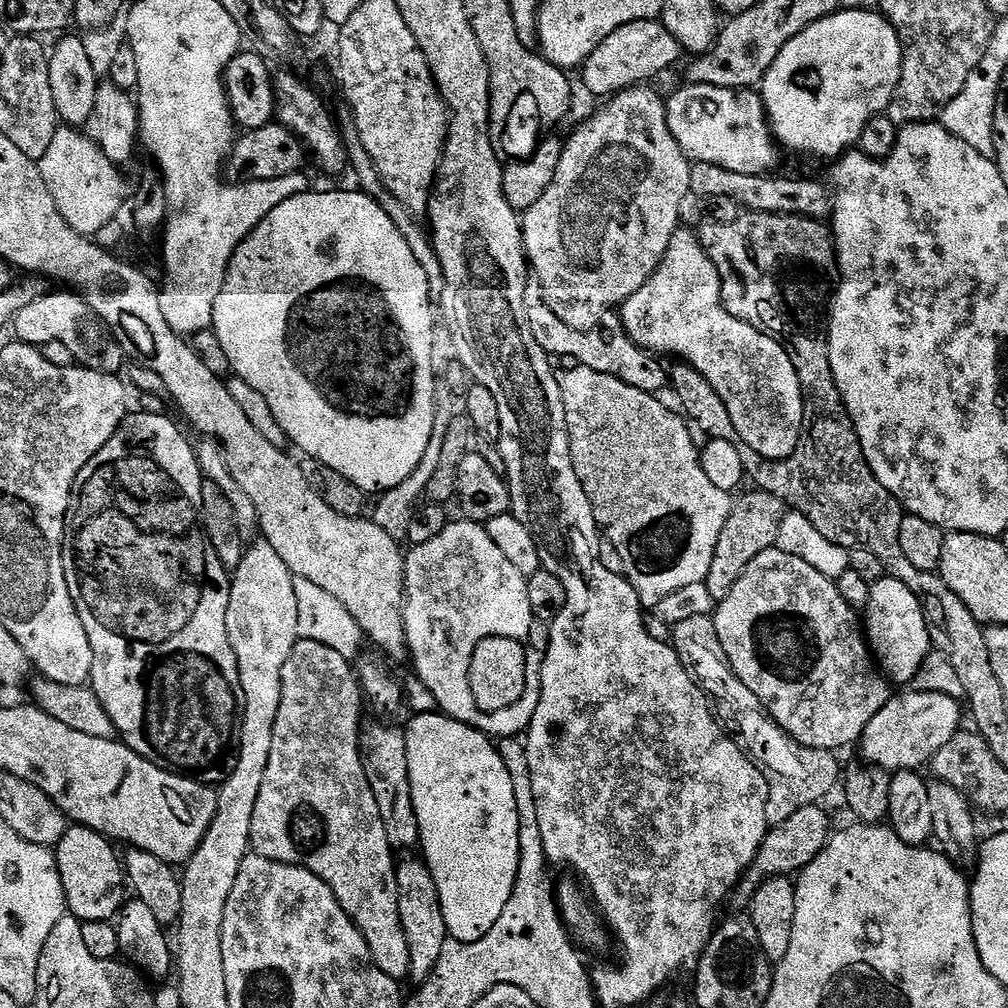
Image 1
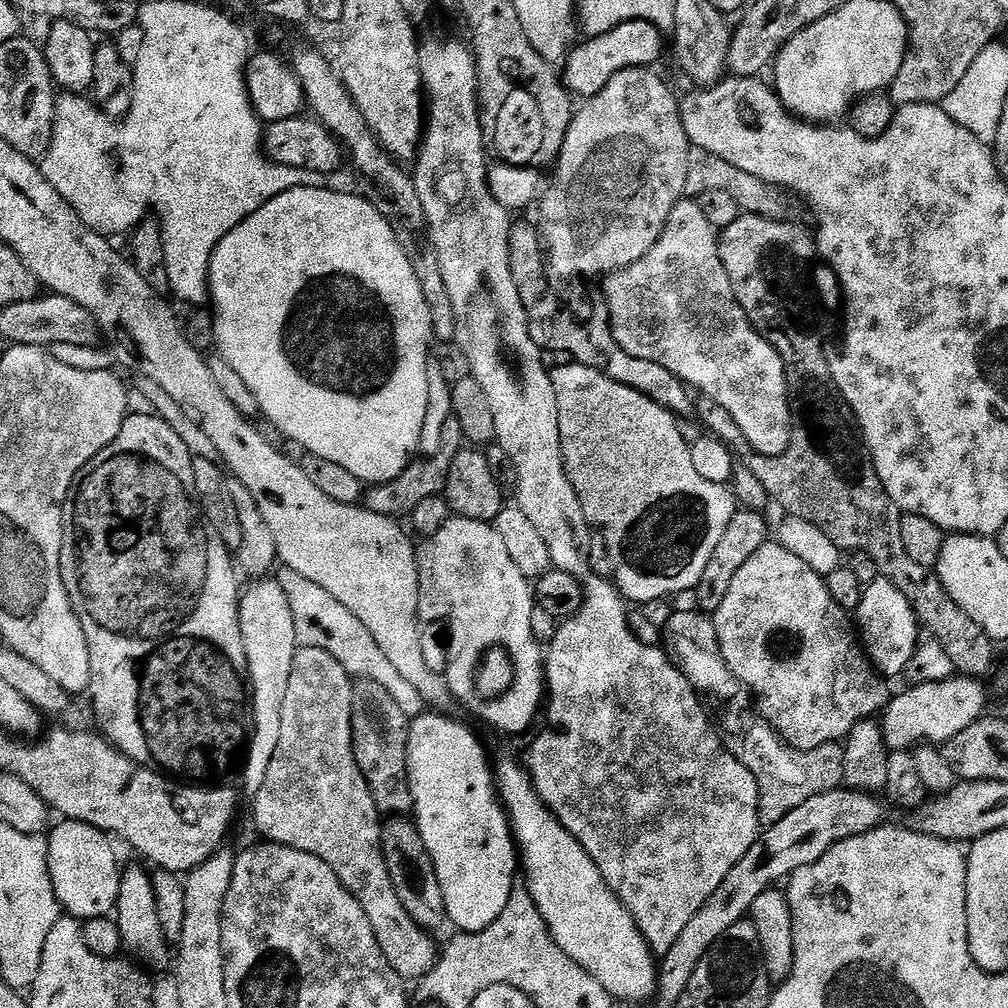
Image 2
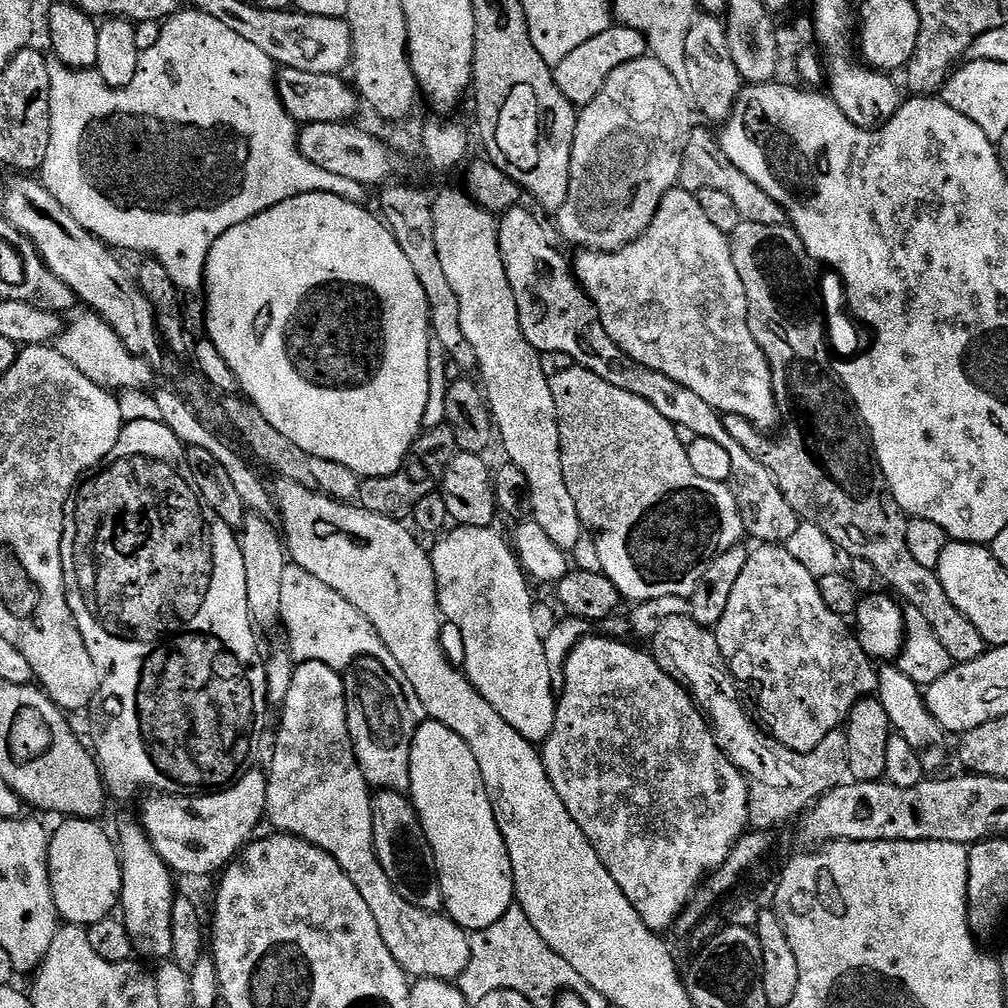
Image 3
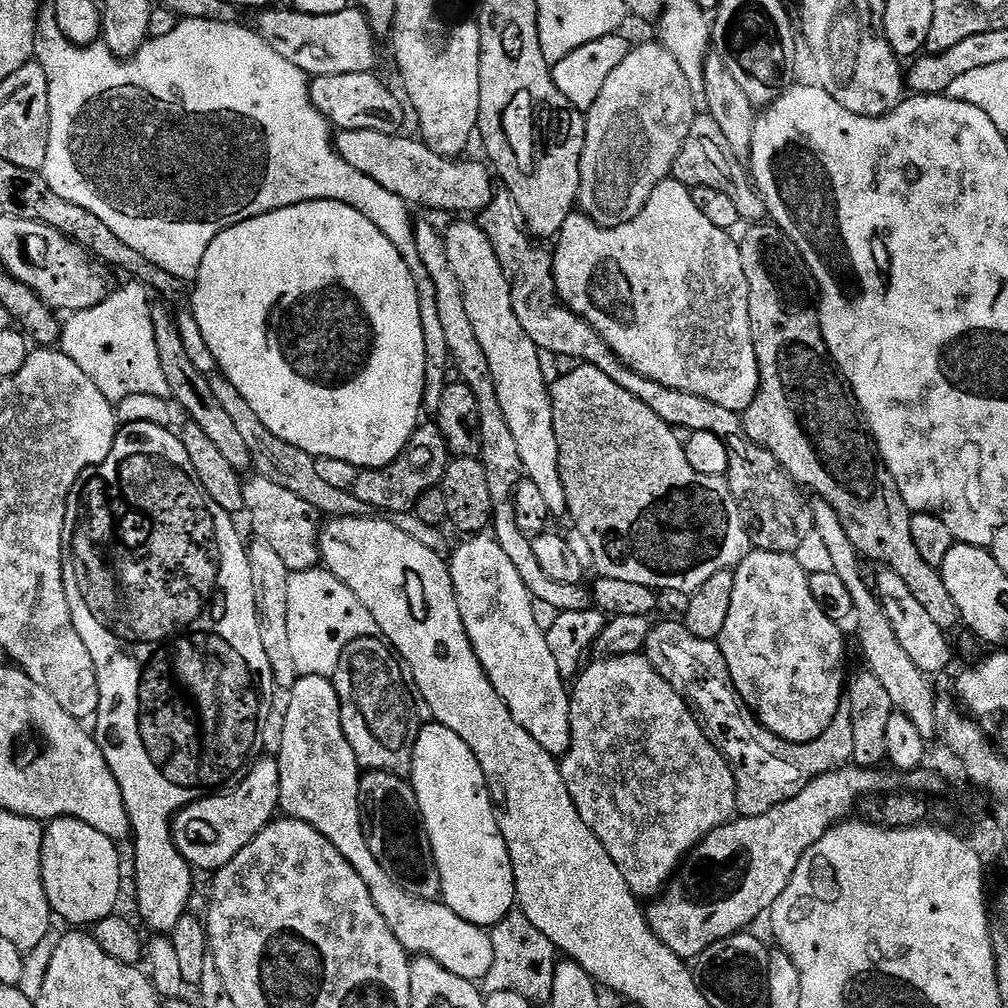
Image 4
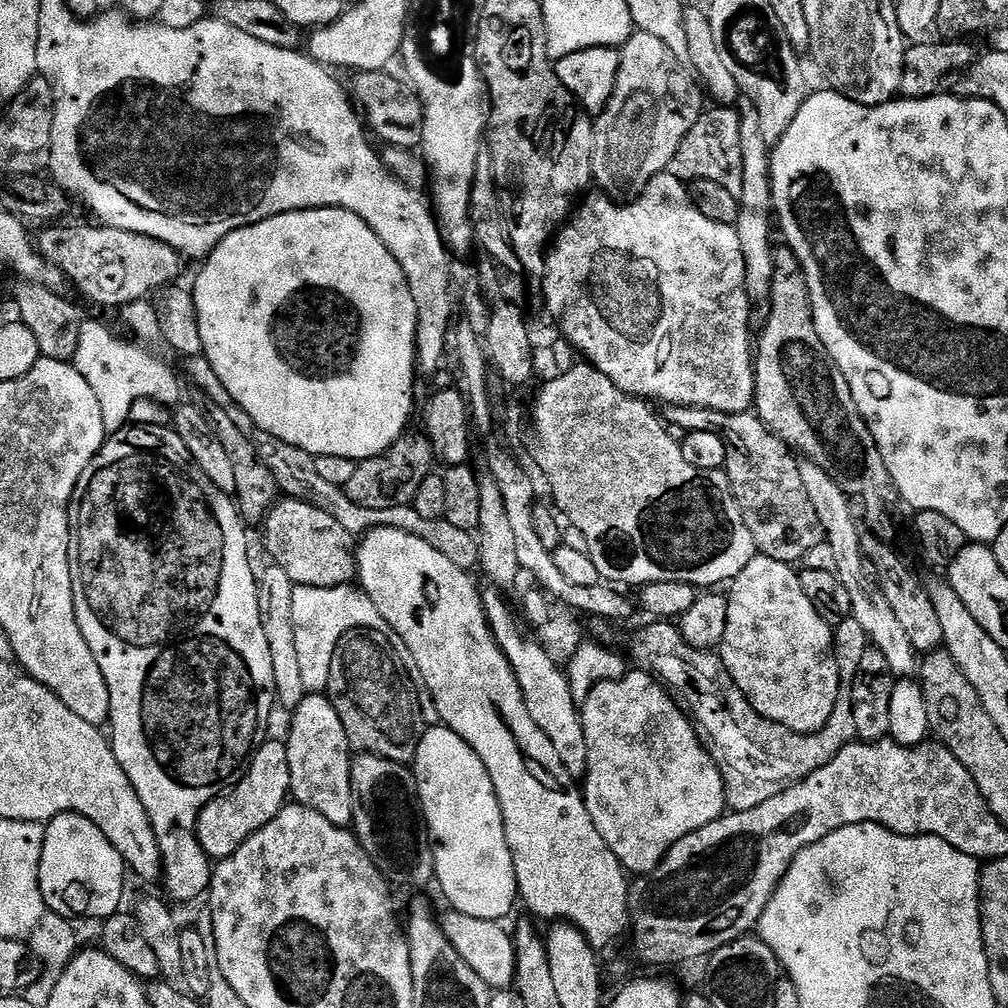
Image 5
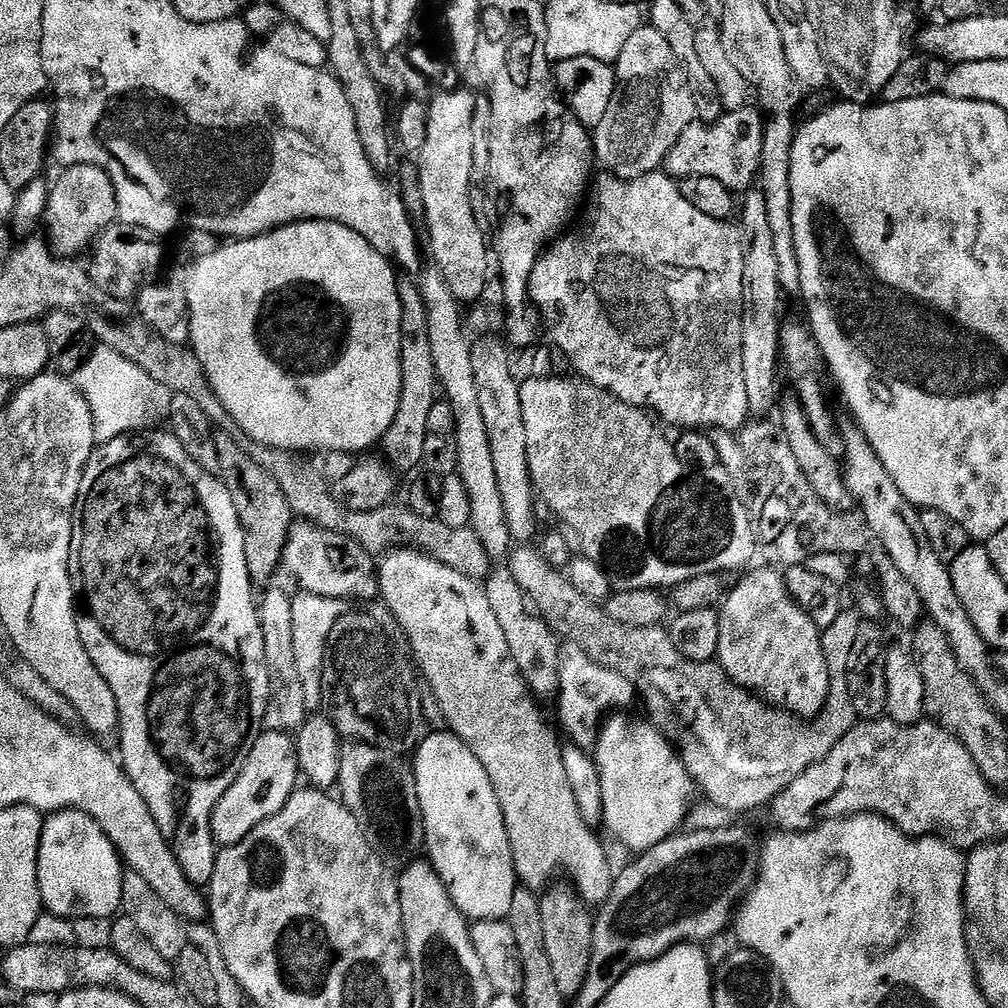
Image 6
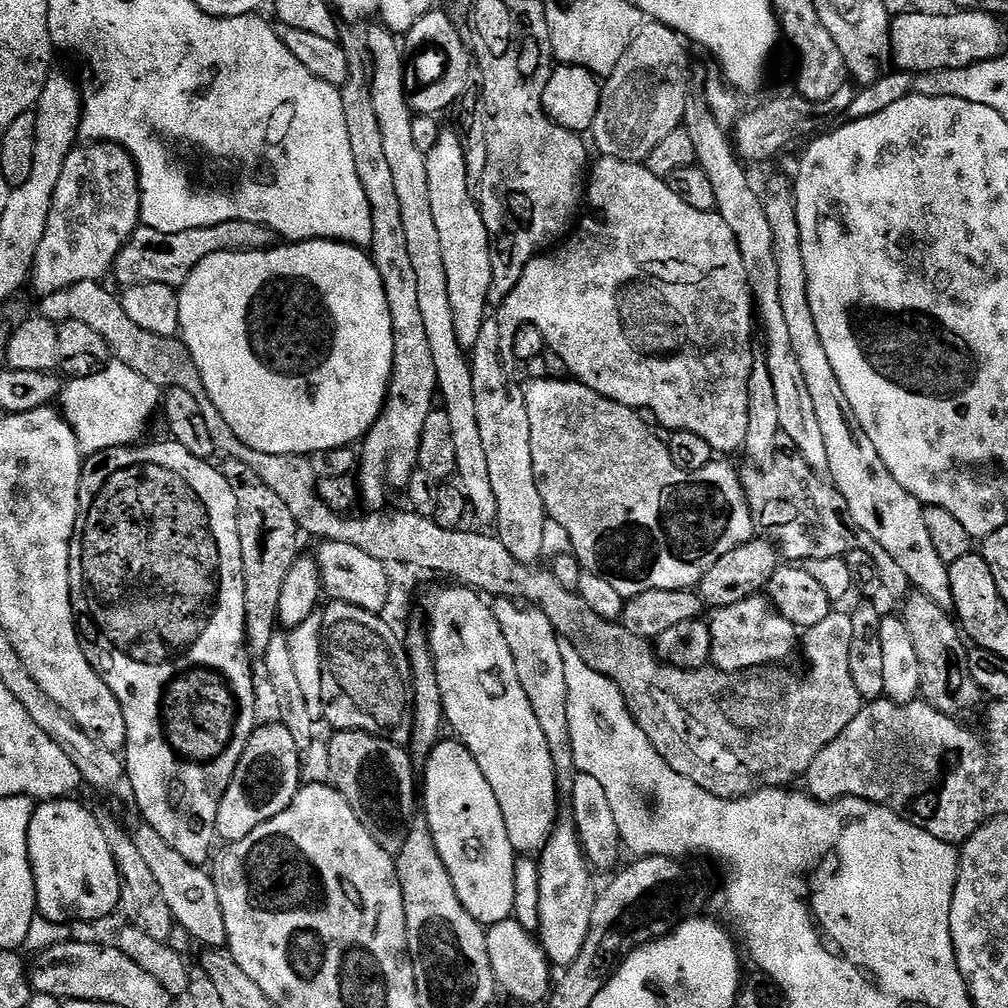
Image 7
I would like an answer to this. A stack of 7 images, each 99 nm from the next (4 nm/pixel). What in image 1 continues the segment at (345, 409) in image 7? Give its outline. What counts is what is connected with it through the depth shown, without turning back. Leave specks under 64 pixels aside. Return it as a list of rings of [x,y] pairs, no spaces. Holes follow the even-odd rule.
[[[309,190],[286,198],[282,206],[274,206],[274,210],[266,214],[264,221],[236,247],[232,261],[228,263],[224,289],[218,294],[218,302],[214,302],[211,329],[218,334],[222,350],[226,350],[229,369],[250,386],[254,386],[254,390],[258,390],[262,398],[266,398],[270,410],[274,410],[278,426],[282,426],[293,445],[296,443],[301,448],[299,451],[303,455],[318,458],[318,462],[326,462],[330,470],[338,470],[342,478],[350,478],[350,482],[354,482],[354,486],[361,488],[365,494],[379,494],[406,482],[406,478],[414,474],[418,462],[422,462],[426,446],[430,446],[436,417],[438,383],[438,373],[431,362],[431,348],[438,325],[438,320],[432,317],[432,303],[434,297],[426,282],[426,273],[422,271],[422,266],[418,266],[414,250],[410,250],[398,226],[394,226],[386,210],[382,210],[382,206],[373,196],[359,190]]]

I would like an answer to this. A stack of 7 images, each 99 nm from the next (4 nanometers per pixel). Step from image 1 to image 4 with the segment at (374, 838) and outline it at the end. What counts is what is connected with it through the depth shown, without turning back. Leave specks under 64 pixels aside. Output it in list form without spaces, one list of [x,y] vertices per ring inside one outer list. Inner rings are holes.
[[[302,676],[297,679],[296,685],[290,690],[289,696],[292,697],[289,698],[288,709],[284,712],[284,725],[280,728],[280,753],[278,753],[280,762],[279,811],[289,820],[301,820],[310,826],[314,826],[314,830],[318,830],[318,834],[322,834],[328,839],[338,850],[338,854],[342,854],[342,858],[346,858],[346,862],[350,862],[350,866],[354,866],[354,870],[358,870],[358,878],[362,878],[362,882],[366,882],[366,886],[370,890],[370,898],[374,898],[374,906],[378,906],[378,914],[382,914],[382,918],[386,918],[386,926],[390,926],[390,930],[394,930],[394,938],[398,938],[398,942],[402,942],[402,946],[409,954],[413,957],[428,956],[434,962],[438,962],[438,966],[442,966],[450,974],[458,974],[458,978],[466,978],[473,982],[482,982],[490,974],[490,968],[494,962],[494,946],[492,945],[491,935],[476,924],[466,922],[466,918],[458,918],[458,914],[454,914],[454,910],[450,910],[440,900],[423,900],[422,898],[414,898],[410,894],[406,894],[406,890],[402,890],[402,886],[398,886],[396,880],[390,878],[390,874],[386,874],[386,870],[382,870],[382,866],[378,866],[374,854],[370,854],[368,834],[364,830],[364,814],[360,807],[360,778],[362,769],[360,763],[356,761],[354,750],[350,750],[350,742],[346,742],[346,734],[342,730],[340,699],[336,693],[336,685],[327,676]]]

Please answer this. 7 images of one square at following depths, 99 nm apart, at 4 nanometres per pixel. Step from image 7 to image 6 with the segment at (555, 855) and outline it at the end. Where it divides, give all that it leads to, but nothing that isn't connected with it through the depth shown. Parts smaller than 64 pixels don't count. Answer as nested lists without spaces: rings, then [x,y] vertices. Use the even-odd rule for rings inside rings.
[[[549,887],[539,897],[542,935],[546,938],[547,957],[550,958],[551,970],[555,975],[555,981],[558,982],[558,989],[565,998],[571,998],[578,994],[578,990],[582,990],[582,982],[586,982],[586,970],[590,970],[594,916],[589,905],[585,904],[571,887],[556,887]]]

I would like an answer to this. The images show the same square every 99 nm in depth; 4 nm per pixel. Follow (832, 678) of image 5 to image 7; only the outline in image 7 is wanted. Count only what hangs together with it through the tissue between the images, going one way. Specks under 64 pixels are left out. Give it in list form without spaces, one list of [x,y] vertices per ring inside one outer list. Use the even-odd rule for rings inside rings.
[[[767,595],[749,596],[732,606],[717,608],[711,615],[711,663],[723,672],[743,674],[758,668],[780,666],[788,662],[784,660],[791,658],[795,648],[797,651],[797,627],[779,613]]]

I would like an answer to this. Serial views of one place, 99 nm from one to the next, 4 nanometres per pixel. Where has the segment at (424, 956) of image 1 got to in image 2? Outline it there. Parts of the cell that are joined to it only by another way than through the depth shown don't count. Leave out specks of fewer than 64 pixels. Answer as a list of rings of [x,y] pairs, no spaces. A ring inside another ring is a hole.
[[[408,818],[389,819],[380,834],[380,847],[384,850],[386,866],[390,870],[392,888],[398,894],[402,906],[406,906],[410,918],[414,918],[418,927],[425,930],[447,925],[446,898],[442,898],[438,870],[434,870],[430,850],[426,850],[426,842],[422,842],[422,834],[416,829],[415,823]]]

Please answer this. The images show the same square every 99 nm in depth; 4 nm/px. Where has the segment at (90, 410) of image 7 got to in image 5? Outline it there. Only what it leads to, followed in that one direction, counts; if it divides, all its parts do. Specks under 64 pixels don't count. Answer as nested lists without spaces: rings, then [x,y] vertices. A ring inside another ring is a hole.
[[[85,319],[80,325],[78,334],[78,350],[74,367],[86,382],[90,382],[90,390],[98,398],[98,406],[102,406],[102,422],[105,433],[111,434],[119,432],[121,428],[129,423],[130,410],[134,407],[134,402],[139,399],[152,399],[156,403],[167,406],[176,406],[181,403],[180,380],[159,360],[156,356],[151,356],[144,348],[135,348],[128,340],[123,340],[120,336],[115,336],[104,324],[99,324],[96,320]]]

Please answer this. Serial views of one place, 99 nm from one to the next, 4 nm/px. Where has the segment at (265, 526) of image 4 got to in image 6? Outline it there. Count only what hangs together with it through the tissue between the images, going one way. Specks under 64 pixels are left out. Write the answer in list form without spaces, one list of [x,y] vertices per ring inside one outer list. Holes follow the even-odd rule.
[[[293,521],[284,547],[283,567],[296,578],[303,591],[335,600],[375,601],[380,593],[375,559],[348,536],[334,534],[308,521]]]

